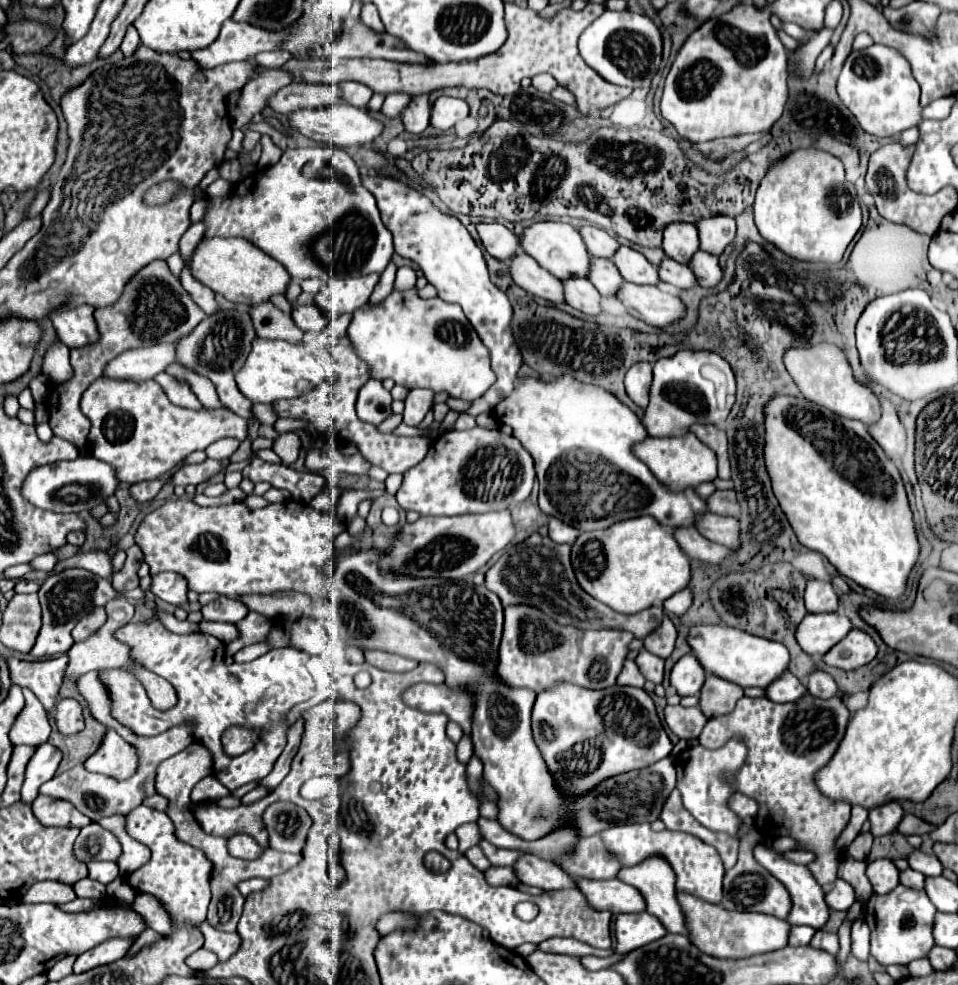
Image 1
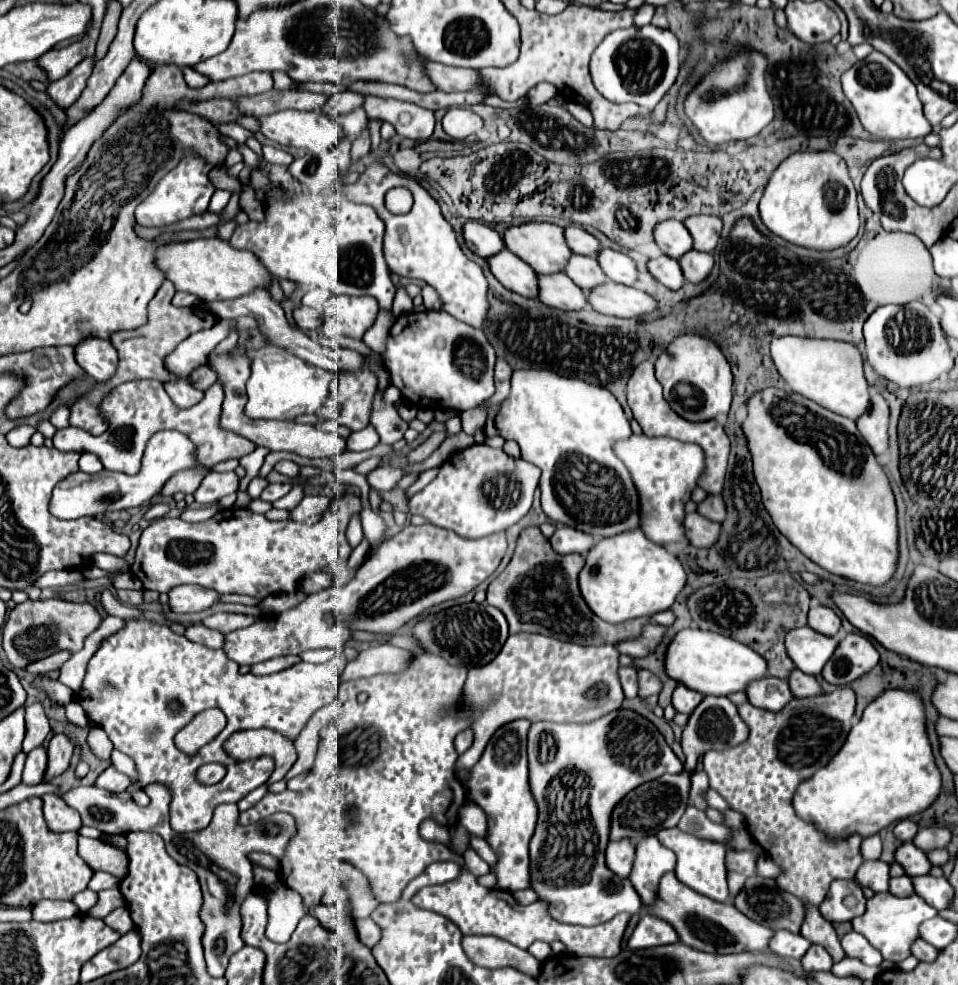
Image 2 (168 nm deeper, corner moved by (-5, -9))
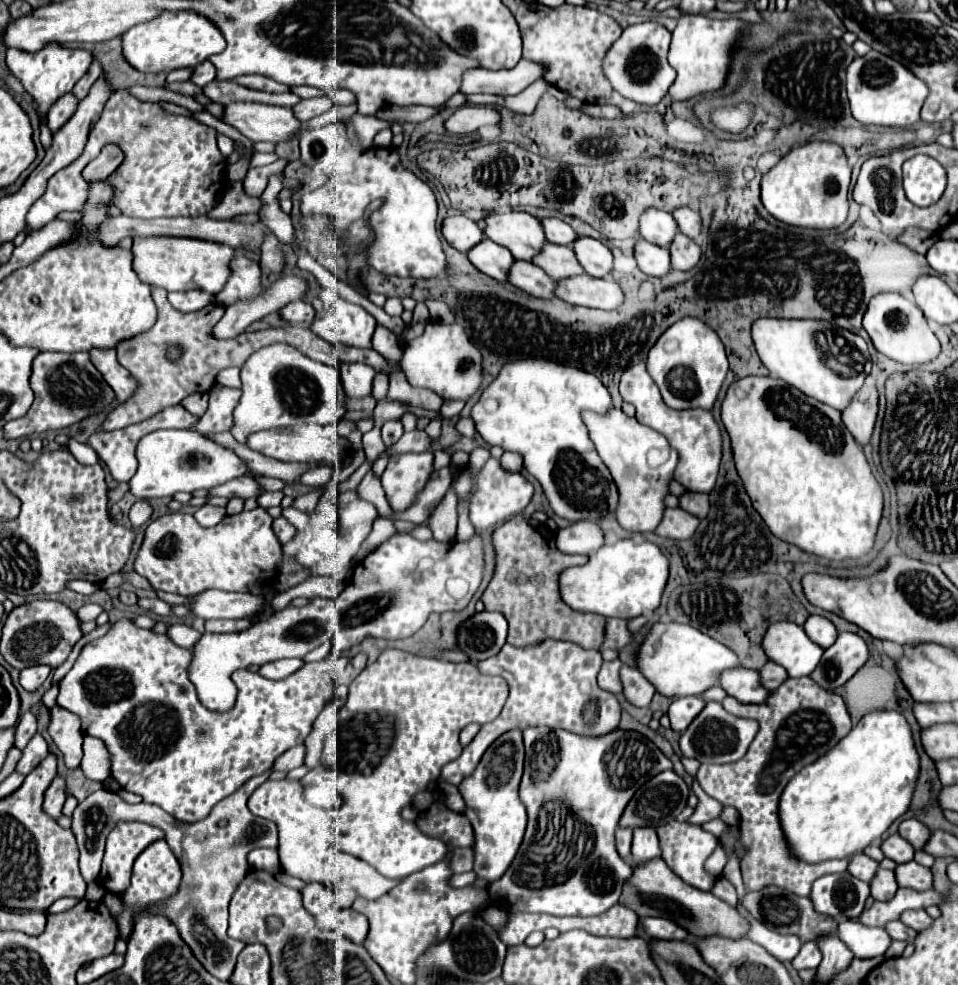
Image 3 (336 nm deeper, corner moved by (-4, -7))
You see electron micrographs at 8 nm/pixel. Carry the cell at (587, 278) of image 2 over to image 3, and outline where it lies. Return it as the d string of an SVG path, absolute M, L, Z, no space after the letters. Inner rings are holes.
M547 244L547 250L543 250L543 254L539 254L539 258L535 260L535 264L541 266L555 280L579 276L579 274L585 272L583 266L577 260L573 248L569 248L569 246Z

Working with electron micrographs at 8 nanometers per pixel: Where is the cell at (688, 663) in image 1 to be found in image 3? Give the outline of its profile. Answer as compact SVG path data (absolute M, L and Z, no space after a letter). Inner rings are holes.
M699 696L675 698L667 712L671 718L671 728L677 732L683 732L691 724L691 718L695 718L695 714L699 714L699 710L703 710L703 706L705 706L705 700Z

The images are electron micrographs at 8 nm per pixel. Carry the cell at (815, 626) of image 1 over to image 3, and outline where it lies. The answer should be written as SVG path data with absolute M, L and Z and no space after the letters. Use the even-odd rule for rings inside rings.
M793 622L771 624L765 634L763 646L769 660L785 666L791 678L809 676L823 656L823 648L805 634L803 626L797 626Z

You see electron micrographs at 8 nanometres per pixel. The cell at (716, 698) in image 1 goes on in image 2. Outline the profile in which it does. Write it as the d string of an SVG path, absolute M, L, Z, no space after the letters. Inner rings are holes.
M706 696L702 700L702 704L698 704L696 710L690 714L688 724L682 732L682 750L686 754L684 768L688 772L694 772L696 762L698 762L700 756L704 756L704 752L734 748L736 744L742 744L748 738L748 734L750 734L748 726L738 716L736 706L728 698L724 698L724 696Z

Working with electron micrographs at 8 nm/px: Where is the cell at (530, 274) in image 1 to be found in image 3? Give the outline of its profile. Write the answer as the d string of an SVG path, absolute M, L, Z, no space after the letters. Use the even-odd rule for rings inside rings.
M485 238L479 246L471 248L469 254L471 262L487 276L499 280L499 282L507 282L509 276L509 268L513 264L511 252L507 252L507 248L491 242L489 238Z

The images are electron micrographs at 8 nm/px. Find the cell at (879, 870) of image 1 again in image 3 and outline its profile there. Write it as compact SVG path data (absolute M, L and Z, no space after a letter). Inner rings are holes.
M855 854L853 858L851 858L851 864L849 864L849 868L847 868L855 878L859 878L859 880L863 880L863 882L871 882L873 878L875 878L875 874L877 874L877 870L879 870L879 862L875 862L873 858L869 858L869 856L865 856L865 854Z

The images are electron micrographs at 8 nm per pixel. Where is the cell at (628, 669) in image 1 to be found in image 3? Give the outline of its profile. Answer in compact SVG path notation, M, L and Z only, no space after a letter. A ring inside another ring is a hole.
M621 660L603 662L603 668L599 672L599 686L603 690L611 690L613 694L621 694L623 692L623 684L621 684L621 678L619 678L621 666L623 666Z

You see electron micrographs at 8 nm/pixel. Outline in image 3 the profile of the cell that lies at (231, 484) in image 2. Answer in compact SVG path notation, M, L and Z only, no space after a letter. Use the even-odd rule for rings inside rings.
M245 474L245 476L239 476L235 480L229 480L221 486L215 486L211 492L209 492L209 498L213 496L225 496L225 498L233 498L233 496L241 496L241 498L251 498L251 496L259 496L261 494L261 488L257 486L257 482Z

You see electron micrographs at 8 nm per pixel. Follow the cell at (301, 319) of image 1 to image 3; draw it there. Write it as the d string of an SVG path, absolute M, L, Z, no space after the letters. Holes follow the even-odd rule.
M293 300L287 306L279 310L281 318L291 322L291 324L303 324L309 326L315 320L315 310L307 300Z

